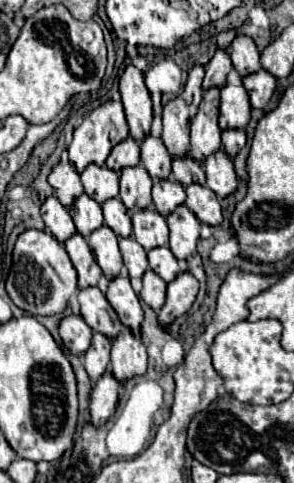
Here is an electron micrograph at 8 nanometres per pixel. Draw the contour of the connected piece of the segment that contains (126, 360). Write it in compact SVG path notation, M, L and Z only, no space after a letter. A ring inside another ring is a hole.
M124 329L114 341L112 341L112 363L110 373L116 381L124 383L126 379L132 379L136 375L146 373L148 353L146 347L130 329Z

